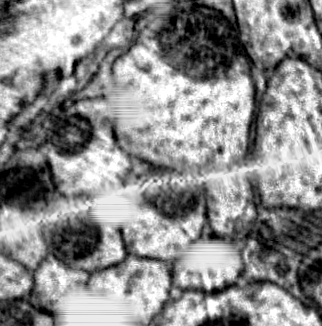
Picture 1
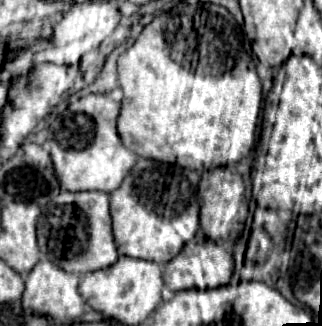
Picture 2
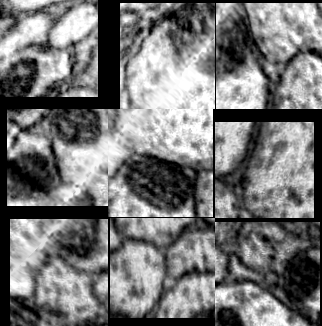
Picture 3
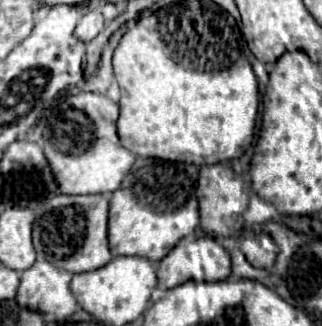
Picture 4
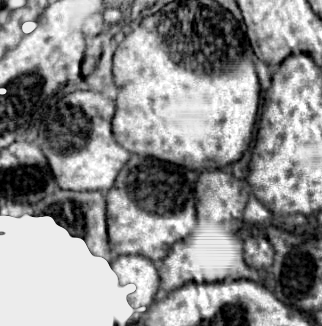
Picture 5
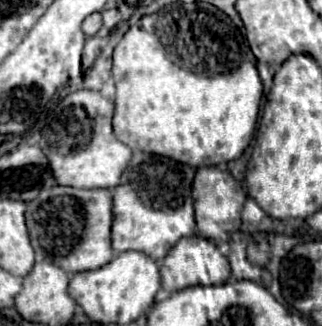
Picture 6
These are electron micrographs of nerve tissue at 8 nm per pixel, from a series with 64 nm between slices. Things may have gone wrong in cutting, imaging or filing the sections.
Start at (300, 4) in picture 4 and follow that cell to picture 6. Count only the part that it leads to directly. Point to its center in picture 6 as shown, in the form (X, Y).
(279, 24)

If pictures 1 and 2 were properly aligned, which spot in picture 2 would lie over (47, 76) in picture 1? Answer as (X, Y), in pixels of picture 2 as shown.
(53, 74)

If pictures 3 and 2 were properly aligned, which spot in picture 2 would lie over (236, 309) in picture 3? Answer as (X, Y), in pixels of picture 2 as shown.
(240, 308)

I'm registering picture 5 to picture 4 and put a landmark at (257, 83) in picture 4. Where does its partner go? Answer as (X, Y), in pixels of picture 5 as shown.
(259, 86)

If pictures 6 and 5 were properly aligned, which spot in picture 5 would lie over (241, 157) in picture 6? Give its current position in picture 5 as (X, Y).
(241, 159)

